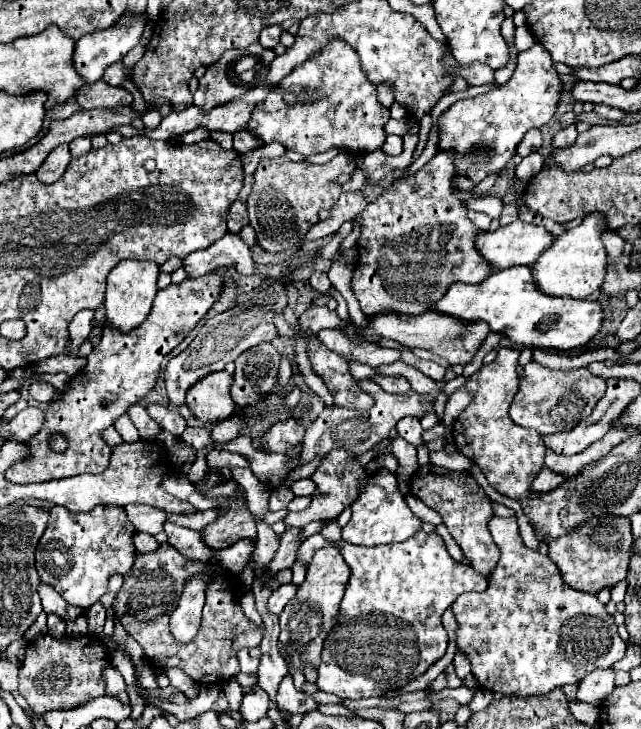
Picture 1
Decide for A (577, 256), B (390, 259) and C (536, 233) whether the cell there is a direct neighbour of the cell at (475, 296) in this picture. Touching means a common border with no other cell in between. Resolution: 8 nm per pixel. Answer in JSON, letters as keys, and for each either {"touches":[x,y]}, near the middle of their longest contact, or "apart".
{"A":{"touches":[552,294]},"B":{"touches":[464,283]},"C":{"touches":[514,266]}}

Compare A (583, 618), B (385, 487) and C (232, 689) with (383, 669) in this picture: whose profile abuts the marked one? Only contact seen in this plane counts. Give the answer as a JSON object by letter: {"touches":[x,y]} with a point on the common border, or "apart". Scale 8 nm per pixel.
{"A":{"touches":[471,591]},"B":{"touches":[380,544]},"C":"apart"}

